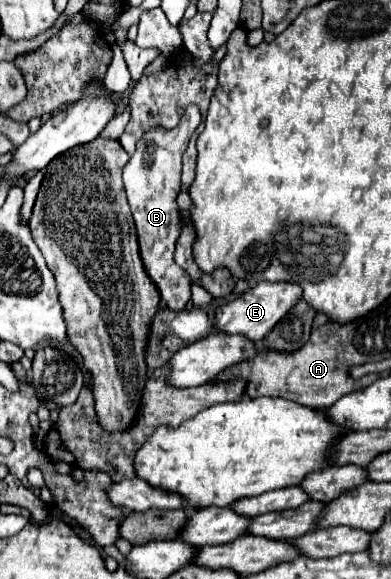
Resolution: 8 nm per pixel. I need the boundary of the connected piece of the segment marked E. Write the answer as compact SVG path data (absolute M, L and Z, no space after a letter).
M260 282L252 290L238 296L236 300L232 300L232 302L218 308L216 328L220 332L228 332L228 334L244 334L250 340L258 342L270 332L270 328L274 328L274 324L278 324L278 320L282 320L282 316L286 316L286 312L294 304L298 304L298 298L302 298L302 288L298 288L298 284Z

